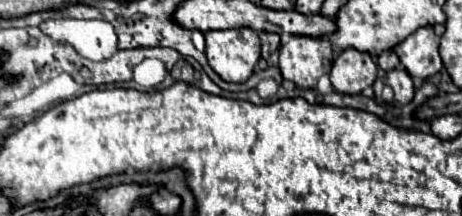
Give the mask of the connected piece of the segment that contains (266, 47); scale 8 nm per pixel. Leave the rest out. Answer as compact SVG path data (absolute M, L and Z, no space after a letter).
M257 32L257 34L261 40L261 54L267 60L275 50L279 50L281 38L279 38L279 34L269 34L269 32Z

